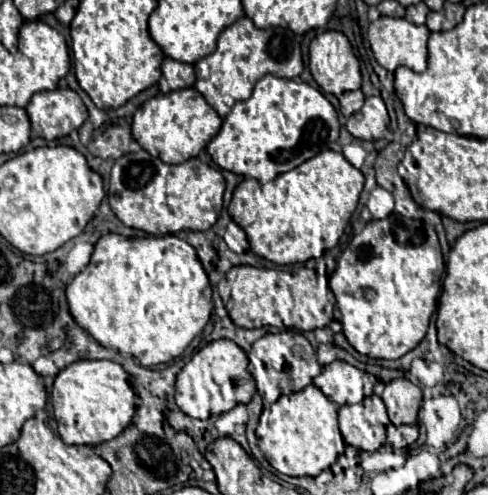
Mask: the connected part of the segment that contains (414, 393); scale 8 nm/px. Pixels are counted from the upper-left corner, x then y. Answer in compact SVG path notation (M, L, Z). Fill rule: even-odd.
M394 379L384 387L382 401L394 425L414 425L422 403L422 391L408 379Z

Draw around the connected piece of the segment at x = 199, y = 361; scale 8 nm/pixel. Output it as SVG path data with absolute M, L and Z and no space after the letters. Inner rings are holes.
M218 339L202 347L178 373L176 379L176 405L196 419L210 419L212 413L220 415L240 403L248 403L256 391L254 379L246 371L246 353L230 339Z

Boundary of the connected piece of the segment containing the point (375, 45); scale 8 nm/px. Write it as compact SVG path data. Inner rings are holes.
M380 17L378 21L372 21L370 29L368 29L368 41L372 47L374 59L388 71L394 71L400 65L404 65L416 73L426 71L428 35L430 35L430 31L426 25L414 25L414 23L408 23L406 19L394 19L394 17Z

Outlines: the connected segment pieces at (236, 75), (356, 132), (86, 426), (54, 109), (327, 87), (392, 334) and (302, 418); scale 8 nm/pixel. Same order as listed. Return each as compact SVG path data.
M248 17L238 19L222 31L218 37L218 47L214 53L202 57L196 65L196 83L194 89L202 93L208 105L224 117L236 101L244 101L252 95L252 89L258 79L264 75L278 75L294 79L302 73L302 53L300 45L294 41L294 33L286 29L258 29Z
M368 97L362 109L346 121L346 127L356 139L376 141L384 135L388 123L390 119L388 119L388 111L382 97Z
M74 361L64 367L52 387L52 407L58 433L68 445L98 445L118 437L132 421L136 393L128 383L128 373L114 361Z
M72 89L34 93L26 113L30 117L32 129L46 141L60 139L78 129L88 115L80 95Z
M324 31L310 43L310 73L324 93L340 95L360 89L360 65L340 31Z
M394 213L386 219L370 221L364 231L354 235L328 281L332 293L336 295L336 305L342 313L342 327L348 343L358 353L374 359L400 359L402 355L412 351L424 339L430 315L438 307L444 270L438 236L431 226Z
M310 385L300 393L282 395L270 408L263 409L256 429L258 447L268 463L290 477L316 477L328 469L340 453L344 453L344 439L338 426L338 405L326 399L318 387Z

